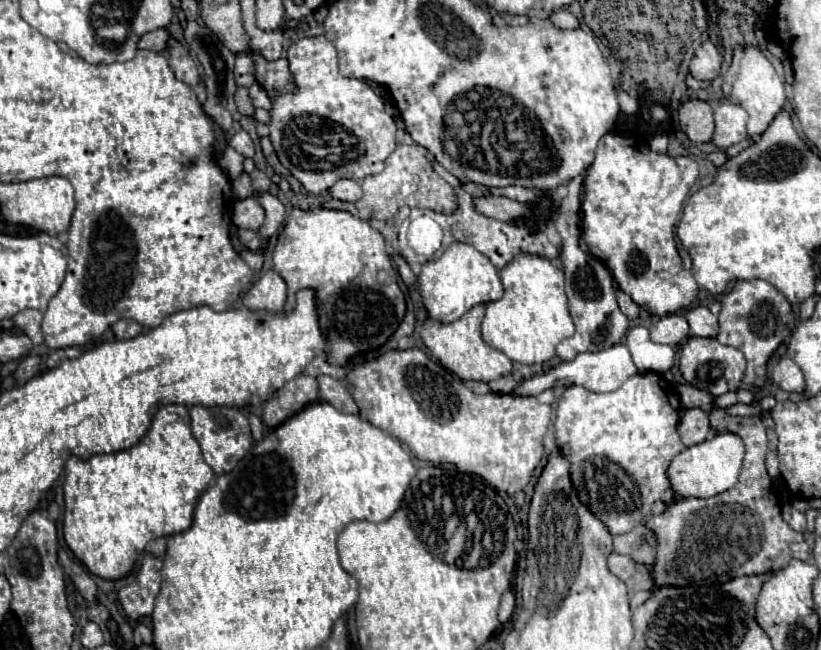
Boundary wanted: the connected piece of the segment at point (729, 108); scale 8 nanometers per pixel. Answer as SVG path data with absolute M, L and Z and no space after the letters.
M721 103L715 109L715 135L711 143L725 151L743 139L747 139L747 111L735 103Z

